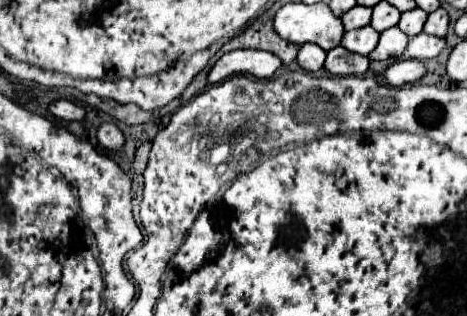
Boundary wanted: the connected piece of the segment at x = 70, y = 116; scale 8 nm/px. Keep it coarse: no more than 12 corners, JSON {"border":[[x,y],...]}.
{"border":[[56,100],[48,110],[62,120],[82,120],[84,108],[68,100]]}

